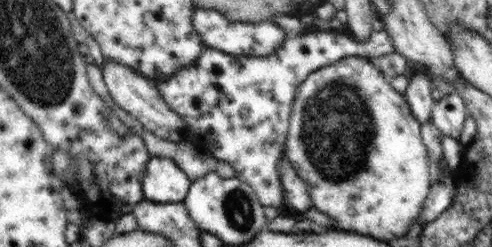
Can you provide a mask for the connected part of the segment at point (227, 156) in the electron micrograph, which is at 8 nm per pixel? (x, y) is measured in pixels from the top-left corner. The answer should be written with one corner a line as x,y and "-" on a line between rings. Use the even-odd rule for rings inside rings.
317,31
305,35
289,35
270,56
232,56
215,48
205,47
200,58
164,80
154,80
168,107
186,121
192,134
201,139
203,148
218,161
234,168
235,176
248,183
264,206
281,209
285,203
278,164
284,158
289,116
297,88
309,74
349,56
377,58
396,52
394,41
386,31
374,31
368,40
356,40
348,32

